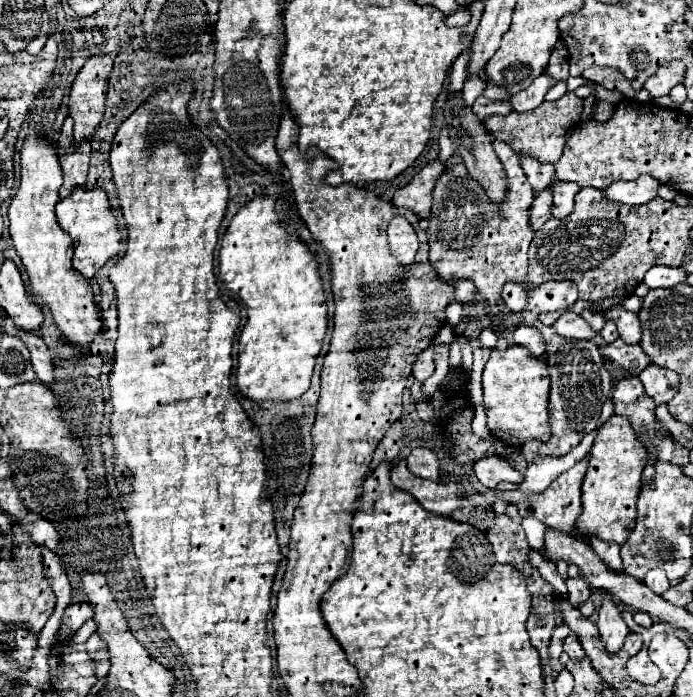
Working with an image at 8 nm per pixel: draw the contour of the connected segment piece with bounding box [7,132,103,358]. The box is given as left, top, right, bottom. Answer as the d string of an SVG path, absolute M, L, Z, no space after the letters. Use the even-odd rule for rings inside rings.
M29 132L21 150L21 186L9 206L9 234L29 274L31 294L45 302L65 344L81 358L93 340L103 334L101 310L95 306L89 282L71 266L73 240L55 220L57 192L63 184L61 166L53 146Z

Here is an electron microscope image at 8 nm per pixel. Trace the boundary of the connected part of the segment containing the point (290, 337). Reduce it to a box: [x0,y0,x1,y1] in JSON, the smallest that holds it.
[219,196,327,402]

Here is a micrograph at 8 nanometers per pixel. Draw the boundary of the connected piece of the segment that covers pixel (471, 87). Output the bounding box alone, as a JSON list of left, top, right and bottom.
[463,74,487,106]

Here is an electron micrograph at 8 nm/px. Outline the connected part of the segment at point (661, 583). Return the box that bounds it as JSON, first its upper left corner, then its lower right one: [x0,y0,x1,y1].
[643,568,669,594]

